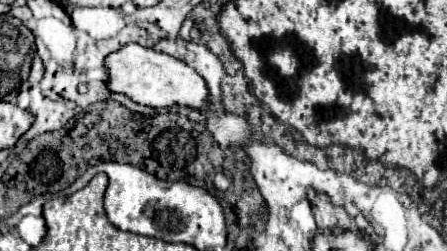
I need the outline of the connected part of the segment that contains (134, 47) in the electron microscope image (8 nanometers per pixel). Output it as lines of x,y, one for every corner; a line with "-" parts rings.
130,42
118,48
116,52
110,52
104,58
104,68
108,72
106,88
110,92
126,94
138,104
152,106
152,108
166,108
166,106
182,104
182,106
190,106
198,110
204,110
208,106
206,102
208,90
206,90
202,76
194,68
184,64
182,60
168,56
164,52
156,52
152,48
144,48
136,42

